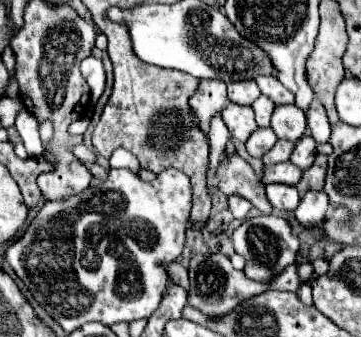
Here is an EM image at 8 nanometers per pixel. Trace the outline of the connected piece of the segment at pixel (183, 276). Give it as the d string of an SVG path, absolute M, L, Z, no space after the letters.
M173 262L169 264L169 278L173 280L173 284L181 284L185 288L185 292L189 294L189 278L187 278L187 270L179 264L179 262Z

